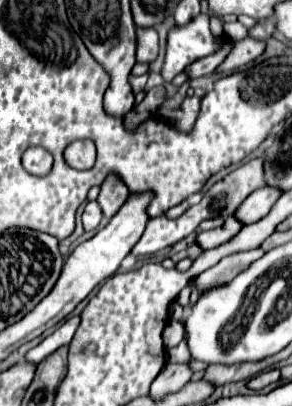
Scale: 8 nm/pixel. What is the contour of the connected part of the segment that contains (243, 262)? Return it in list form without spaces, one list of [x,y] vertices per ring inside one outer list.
[[[255,249],[251,253],[233,253],[229,257],[223,257],[215,267],[207,269],[205,273],[201,273],[193,281],[193,285],[199,291],[199,295],[207,293],[207,291],[211,291],[215,287],[227,285],[229,281],[233,281],[241,271],[245,271],[253,261],[257,261],[263,255],[265,255],[263,249]]]

